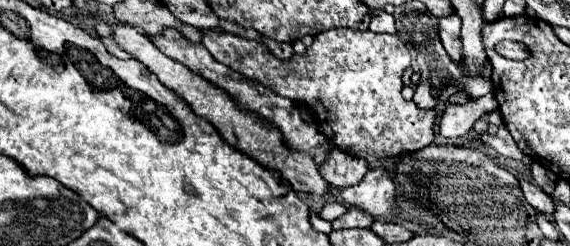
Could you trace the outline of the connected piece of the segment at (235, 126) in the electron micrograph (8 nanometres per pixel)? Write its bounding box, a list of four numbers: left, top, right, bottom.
[112,23,330,195]

